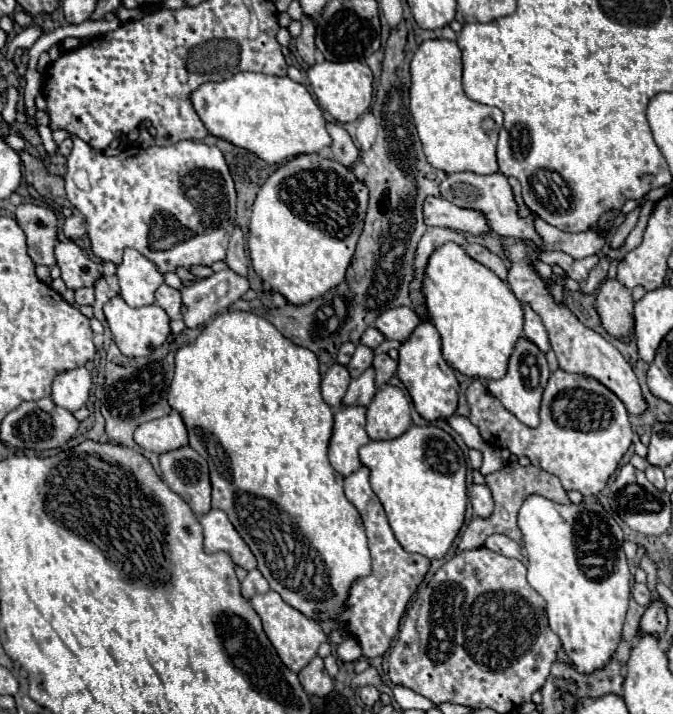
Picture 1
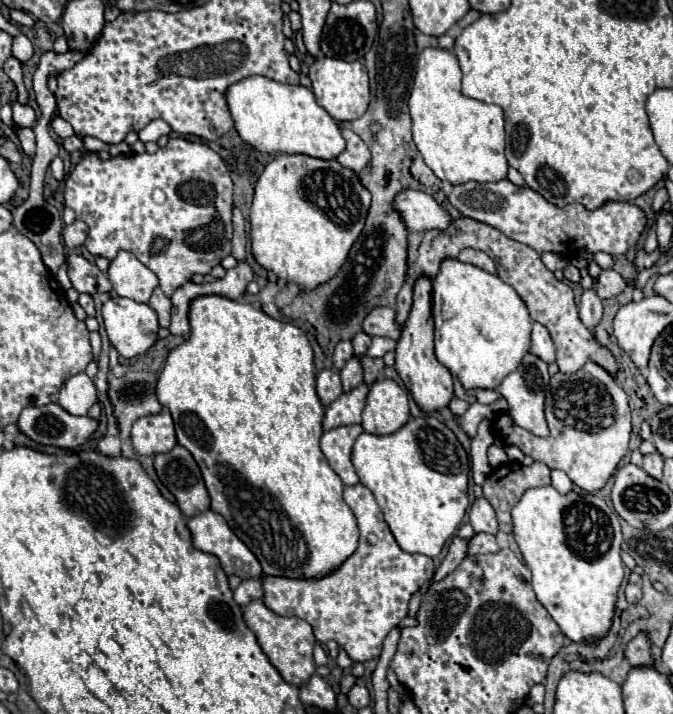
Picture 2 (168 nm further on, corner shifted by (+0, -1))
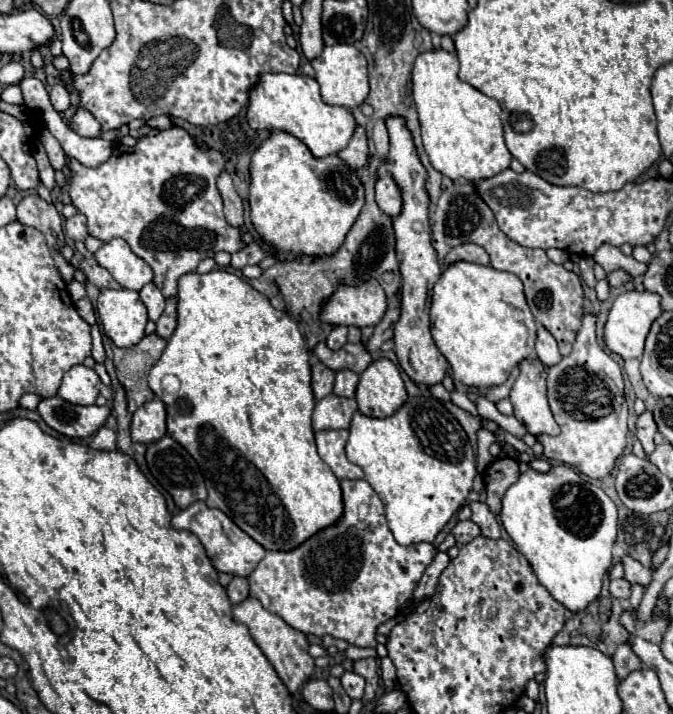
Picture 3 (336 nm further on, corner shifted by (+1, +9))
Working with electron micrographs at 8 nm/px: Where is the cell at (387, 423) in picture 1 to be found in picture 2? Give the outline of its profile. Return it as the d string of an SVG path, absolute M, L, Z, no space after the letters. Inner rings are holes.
M382 378L370 386L368 400L362 412L362 428L368 434L392 434L410 418L408 392L394 380Z

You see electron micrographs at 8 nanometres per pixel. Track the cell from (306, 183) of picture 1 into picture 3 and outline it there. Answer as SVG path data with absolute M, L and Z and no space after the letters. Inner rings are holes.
M275 130L251 158L251 222L263 242L299 256L331 256L345 240L365 202L363 184L339 156L315 158L289 132Z

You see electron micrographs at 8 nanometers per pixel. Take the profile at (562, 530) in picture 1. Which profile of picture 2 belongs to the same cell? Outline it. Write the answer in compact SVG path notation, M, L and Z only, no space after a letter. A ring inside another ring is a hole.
M542 486L524 492L520 502L512 508L512 520L514 538L528 570L532 572L536 598L560 626L562 634L572 642L598 642L608 636L616 616L616 594L624 580L624 564L620 560L622 528L616 510L610 508L602 498L584 490L572 490L570 494L560 496L552 486Z

